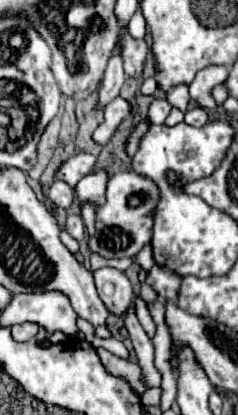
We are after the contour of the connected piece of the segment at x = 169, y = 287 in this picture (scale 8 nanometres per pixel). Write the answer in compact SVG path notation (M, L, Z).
M157 264L147 274L147 284L163 298L175 300L179 282L181 278L177 274L171 274L171 270L163 270L163 266L157 266Z

